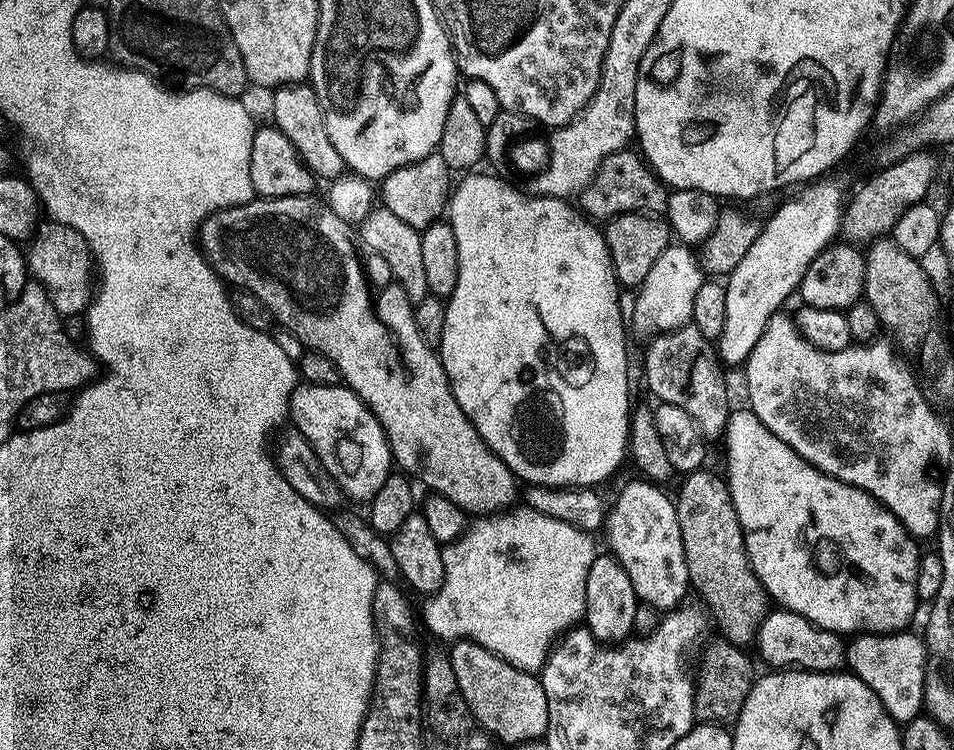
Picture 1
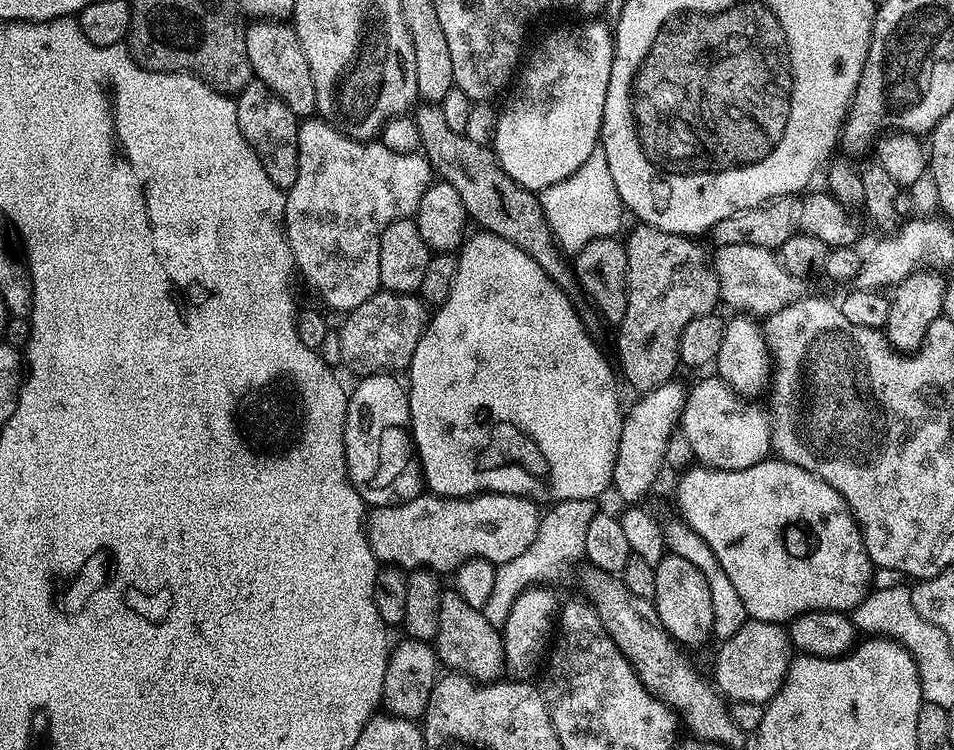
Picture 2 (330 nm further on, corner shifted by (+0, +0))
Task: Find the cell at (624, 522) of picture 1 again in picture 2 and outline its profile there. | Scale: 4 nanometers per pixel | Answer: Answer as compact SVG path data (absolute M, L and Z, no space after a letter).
M665 554L656 564L656 599L658 618L662 618L662 626L669 636L681 646L698 644L712 636L714 610L710 606L710 586L706 586L706 578L702 578L702 570L694 566L694 562L686 562L686 558Z

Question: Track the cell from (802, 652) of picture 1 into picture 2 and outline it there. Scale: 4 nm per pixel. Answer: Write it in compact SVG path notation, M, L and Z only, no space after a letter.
M749 619L734 634L734 638L723 641L719 645L720 653L716 656L717 689L729 701L758 702L767 705L788 673L788 667L794 659L792 642L788 638L788 629L784 624L771 624L765 620Z

